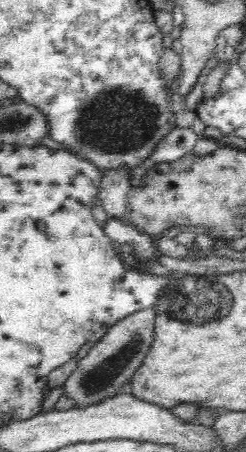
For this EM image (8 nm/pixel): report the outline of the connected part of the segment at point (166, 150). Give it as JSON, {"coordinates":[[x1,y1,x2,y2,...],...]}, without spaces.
{"coordinates":[[175,127,155,146,149,156,149,162,173,162,193,151,198,139,198,129]]}

